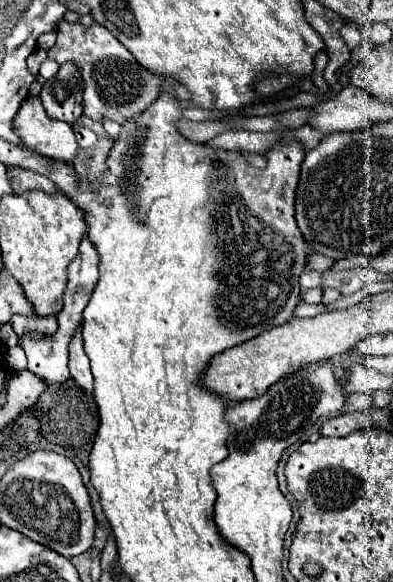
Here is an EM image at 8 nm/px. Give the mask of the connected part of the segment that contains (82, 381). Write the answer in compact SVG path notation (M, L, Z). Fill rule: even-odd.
M81 326L77 328L77 334L73 334L73 342L69 342L69 370L79 388L83 388L85 392L93 392L93 376L89 368L89 358L83 350Z

